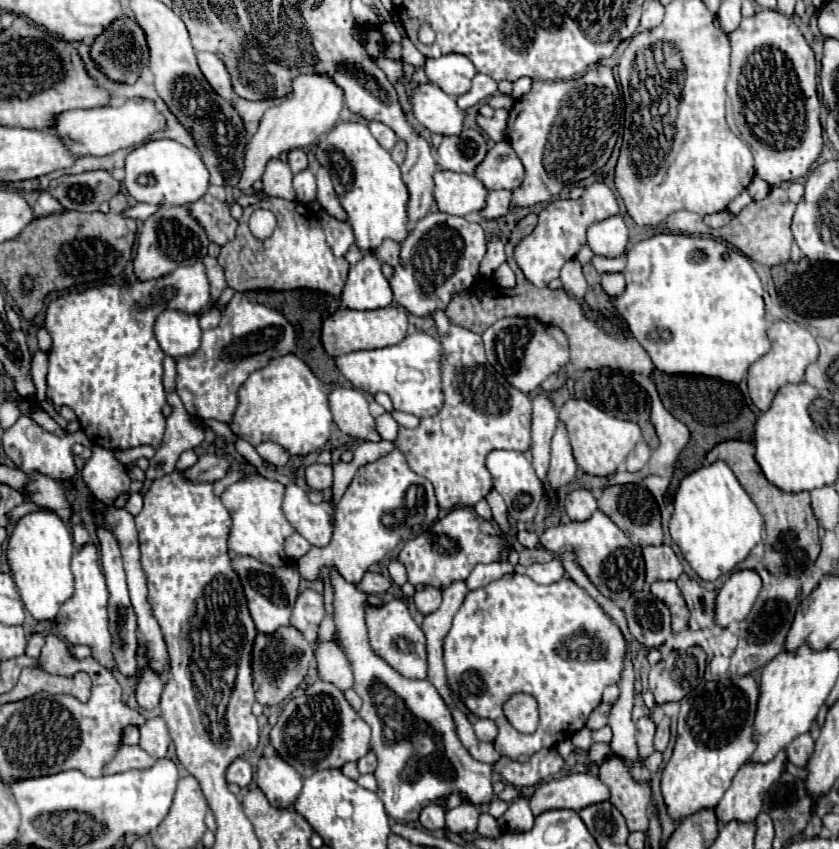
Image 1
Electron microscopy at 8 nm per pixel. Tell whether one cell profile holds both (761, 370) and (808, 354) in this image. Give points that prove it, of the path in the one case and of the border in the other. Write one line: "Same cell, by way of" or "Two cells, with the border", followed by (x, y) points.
Same cell, by way of (785, 368)

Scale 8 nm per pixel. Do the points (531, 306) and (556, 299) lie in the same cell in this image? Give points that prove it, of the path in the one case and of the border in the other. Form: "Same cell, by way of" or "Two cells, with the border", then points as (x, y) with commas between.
Same cell, by way of (543, 305)

